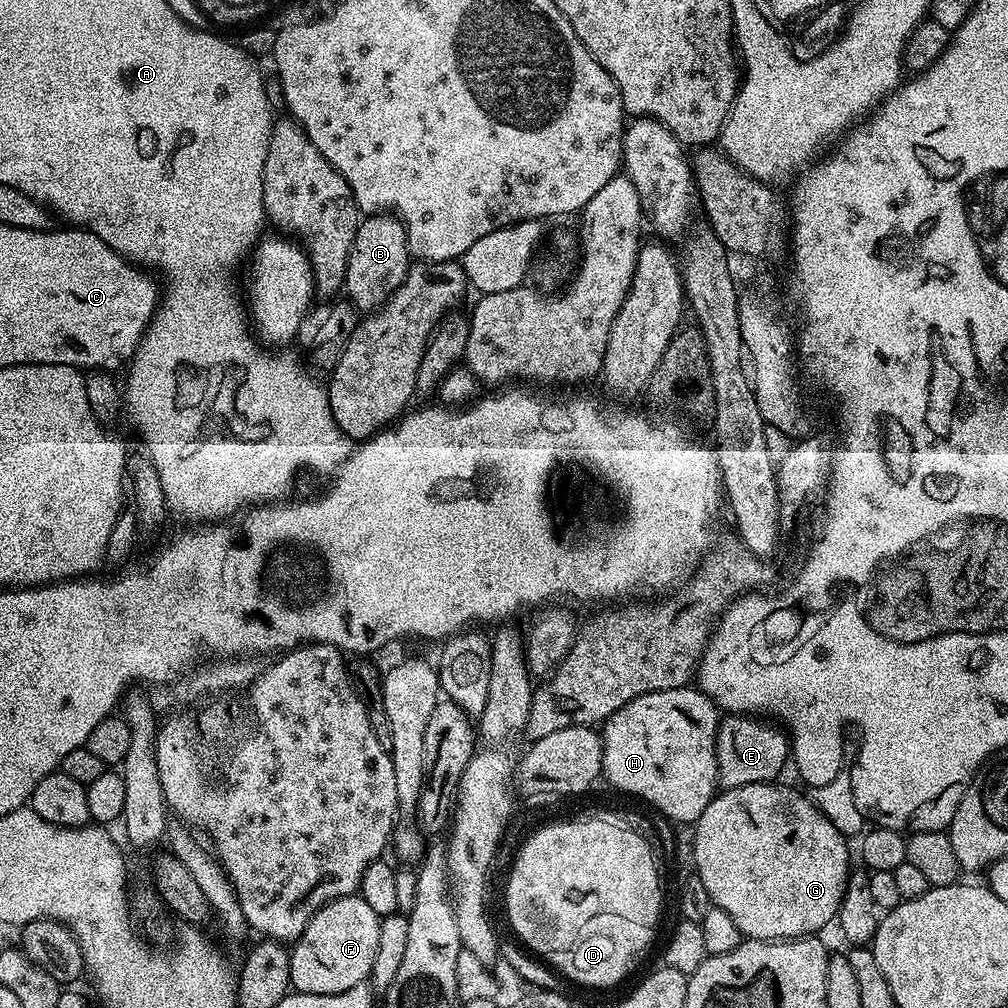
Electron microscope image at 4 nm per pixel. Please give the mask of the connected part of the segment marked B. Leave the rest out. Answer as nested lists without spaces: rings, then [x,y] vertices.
[[[372,214],[361,219],[358,230],[354,234],[352,248],[348,251],[348,269],[344,275],[342,285],[347,299],[352,301],[352,305],[361,313],[371,314],[385,304],[393,290],[404,281],[404,275],[408,273],[410,267],[410,253],[408,251],[408,232],[404,229],[404,224],[391,214]]]

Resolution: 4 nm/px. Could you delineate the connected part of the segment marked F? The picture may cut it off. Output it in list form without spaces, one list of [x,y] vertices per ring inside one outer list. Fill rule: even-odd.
[[[358,894],[343,896],[337,900],[323,904],[310,922],[306,930],[294,941],[290,948],[290,978],[292,988],[306,994],[342,994],[342,990],[350,990],[354,986],[365,983],[371,977],[374,966],[374,954],[378,954],[378,930],[381,917],[370,910],[369,904]]]

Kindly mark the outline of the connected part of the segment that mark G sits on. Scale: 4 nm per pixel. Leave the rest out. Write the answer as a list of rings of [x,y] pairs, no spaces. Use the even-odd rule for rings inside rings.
[[[780,783],[751,784],[750,786],[738,786],[737,788],[721,791],[712,797],[711,802],[706,806],[706,810],[702,810],[702,814],[694,821],[695,875],[700,877],[702,886],[706,886],[713,905],[726,910],[726,914],[730,914],[730,918],[734,918],[734,922],[738,925],[741,937],[750,940],[798,940],[802,936],[816,936],[820,934],[820,931],[831,920],[833,923],[837,919],[840,903],[844,897],[844,891],[848,885],[850,875],[850,867],[848,868],[849,841],[837,830],[834,822],[830,822],[830,818],[826,818],[826,814],[822,814],[822,810],[815,802],[809,797],[807,800],[802,793],[795,792],[794,789],[787,788],[786,785]]]

